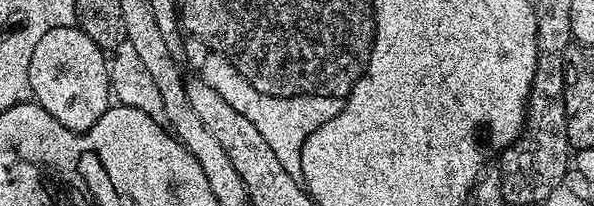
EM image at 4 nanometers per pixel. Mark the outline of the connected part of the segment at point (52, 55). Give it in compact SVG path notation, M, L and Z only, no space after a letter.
M78 26L49 29L49 33L37 41L37 49L33 49L33 61L29 61L29 85L34 102L61 121L61 125L70 131L88 131L105 114L112 98L108 56Z

